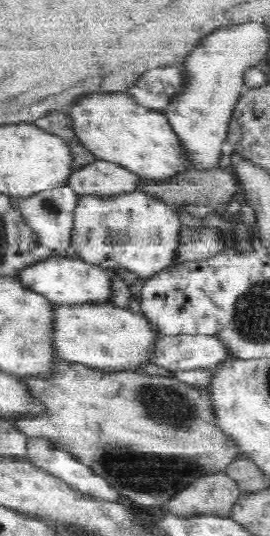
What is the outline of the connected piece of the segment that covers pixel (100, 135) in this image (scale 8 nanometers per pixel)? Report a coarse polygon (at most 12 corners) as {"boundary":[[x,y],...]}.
{"boundary":[[132,95],[74,105],[98,160],[159,182],[198,171],[165,112]]}

